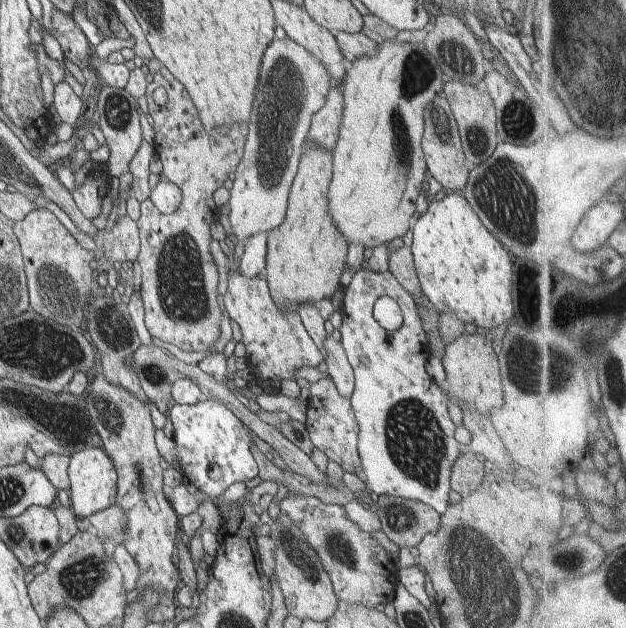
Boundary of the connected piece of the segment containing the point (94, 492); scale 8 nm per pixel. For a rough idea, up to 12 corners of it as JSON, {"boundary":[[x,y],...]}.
{"boundary":[[106,450],[70,454],[72,511],[91,517],[115,504],[118,475]]}

